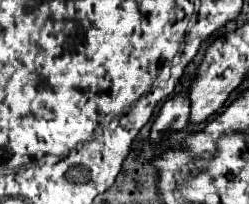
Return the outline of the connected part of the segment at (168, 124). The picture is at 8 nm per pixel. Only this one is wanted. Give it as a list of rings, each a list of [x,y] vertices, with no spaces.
[[[181,91],[175,93],[171,99],[165,101],[165,105],[161,107],[155,125],[151,127],[151,139],[157,137],[157,133],[171,129],[171,131],[179,131],[189,123],[189,113],[191,113],[191,105],[189,105],[189,91]]]

